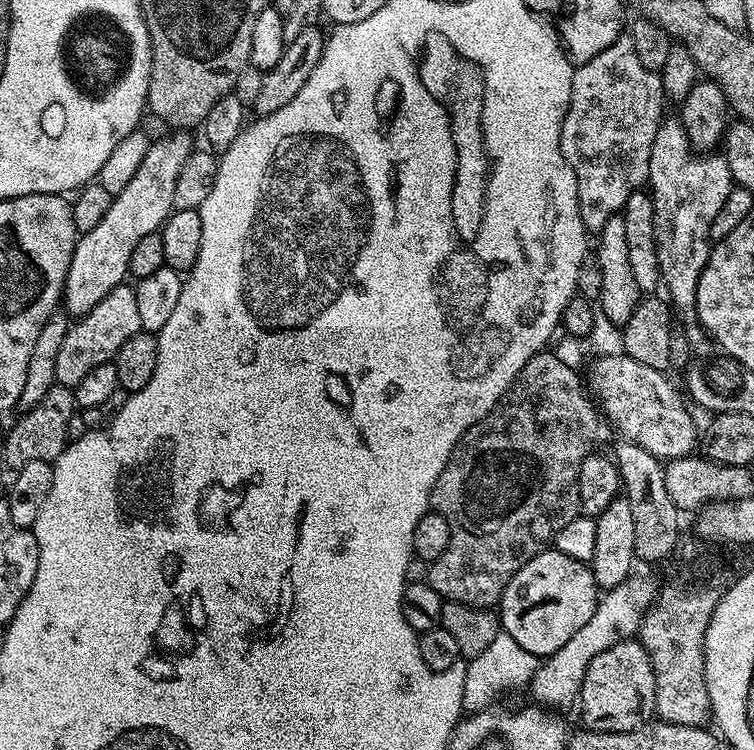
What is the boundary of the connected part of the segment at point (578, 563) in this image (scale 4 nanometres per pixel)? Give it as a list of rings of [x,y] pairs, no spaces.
[[[545,550],[519,568],[505,586],[498,605],[500,626],[522,650],[530,650],[530,654],[541,658],[552,656],[554,650],[562,650],[590,622],[601,595],[591,567],[585,561]]]

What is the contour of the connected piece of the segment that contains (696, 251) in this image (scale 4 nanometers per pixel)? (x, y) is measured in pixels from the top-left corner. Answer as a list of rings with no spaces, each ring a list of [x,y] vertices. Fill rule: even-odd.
[[[668,118],[663,121],[654,138],[654,150],[650,152],[650,174],[647,187],[654,202],[654,234],[656,235],[656,253],[660,267],[660,279],[667,299],[674,307],[675,315],[684,322],[682,335],[687,347],[693,353],[704,356],[708,352],[710,337],[705,332],[702,322],[698,318],[698,278],[702,278],[702,270],[706,266],[708,256],[712,252],[710,243],[710,222],[714,222],[718,210],[722,210],[722,202],[726,202],[726,194],[734,187],[730,166],[720,154],[697,154],[688,144],[684,133],[684,125],[679,119]]]

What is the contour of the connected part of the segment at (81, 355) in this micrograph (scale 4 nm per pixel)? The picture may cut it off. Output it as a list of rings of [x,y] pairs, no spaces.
[[[131,283],[119,284],[94,310],[79,317],[69,327],[66,338],[62,338],[62,350],[58,350],[58,366],[56,367],[57,384],[65,384],[67,388],[75,389],[78,382],[82,382],[85,374],[90,374],[94,366],[115,361],[118,350],[122,350],[122,342],[126,338],[134,338],[134,334],[141,332],[138,322],[138,298],[135,287]]]

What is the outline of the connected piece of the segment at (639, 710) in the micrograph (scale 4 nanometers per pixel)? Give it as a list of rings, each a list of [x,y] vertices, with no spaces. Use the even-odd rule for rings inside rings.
[[[639,639],[620,640],[614,646],[610,646],[610,650],[602,650],[602,654],[598,654],[598,658],[590,662],[586,670],[586,678],[582,678],[579,704],[580,712],[584,715],[583,727],[589,732],[629,732],[653,719],[656,711],[654,670],[650,666],[650,658],[644,647],[640,645]]]

